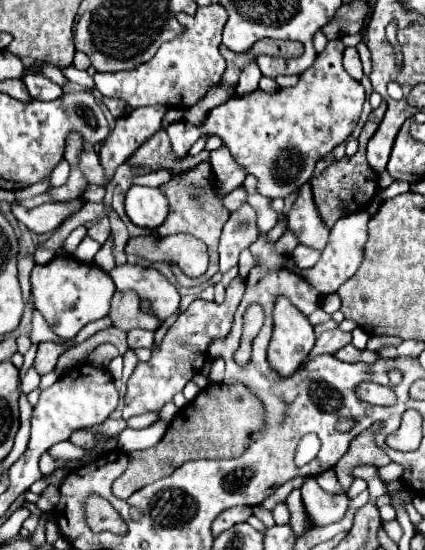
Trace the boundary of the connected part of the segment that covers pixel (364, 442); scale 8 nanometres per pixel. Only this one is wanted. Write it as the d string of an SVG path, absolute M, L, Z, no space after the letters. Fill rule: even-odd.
M366 430L364 434L356 436L356 440L350 444L346 456L340 458L340 462L334 466L334 470L336 470L336 476L338 476L340 486L344 488L344 492L348 492L350 482L354 480L354 478L350 476L350 470L352 470L354 466L360 466L360 464L386 466L386 464L390 464L390 462L392 462L392 460L388 458L388 454L374 444L374 434L372 434L372 430Z

